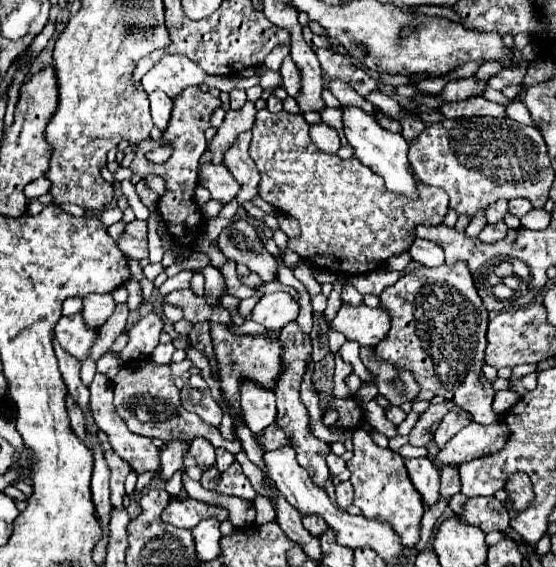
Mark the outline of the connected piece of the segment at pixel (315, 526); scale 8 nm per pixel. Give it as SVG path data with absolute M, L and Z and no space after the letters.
M301 515L301 521L303 521L303 527L307 527L307 531L311 533L311 535L321 535L321 533L325 533L327 531L327 523L323 521L323 517L315 517L315 515L307 515L307 517L303 517Z

